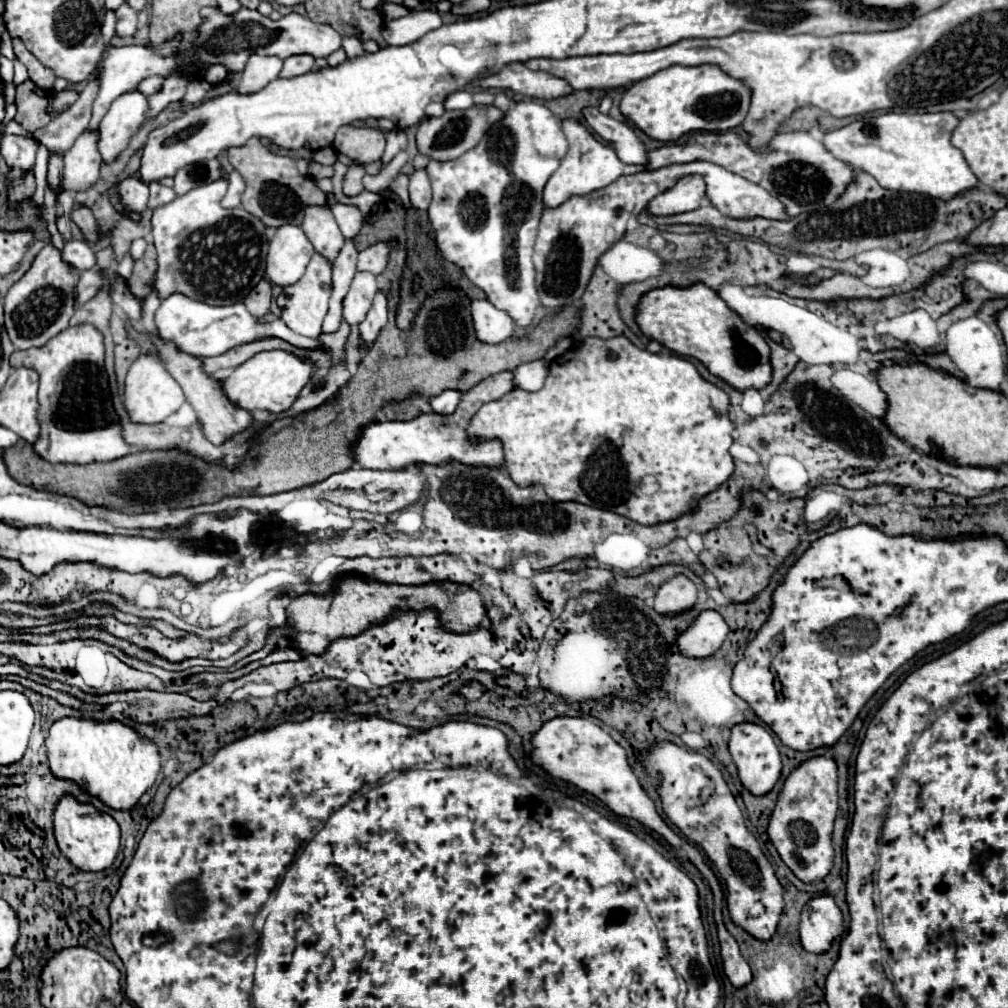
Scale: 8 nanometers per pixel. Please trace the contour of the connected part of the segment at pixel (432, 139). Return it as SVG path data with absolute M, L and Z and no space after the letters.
M474 105L464 111L446 111L442 117L428 117L420 123L418 133L416 133L418 151L432 159L438 159L438 161L456 159L462 153L466 153L468 149L472 149L484 137L484 133L496 121L500 121L500 117L504 117L504 111L496 109L494 105Z

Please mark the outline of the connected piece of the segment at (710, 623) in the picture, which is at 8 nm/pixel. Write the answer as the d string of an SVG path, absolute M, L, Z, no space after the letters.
M702 611L694 623L680 631L676 637L676 645L684 657L710 657L720 649L728 633L728 625L718 611Z

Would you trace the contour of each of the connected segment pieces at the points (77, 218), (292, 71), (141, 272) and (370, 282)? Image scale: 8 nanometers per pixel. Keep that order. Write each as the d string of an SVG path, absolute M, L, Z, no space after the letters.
M80 205L80 207L72 209L70 219L82 229L82 233L90 245L94 245L98 241L98 223L96 223L96 219L88 207Z
M296 55L296 57L288 57L284 61L284 67L280 71L280 77L296 77L296 75L304 75L314 67L316 59L308 57L308 55Z
M148 243L144 257L140 257L134 263L134 271L132 271L132 277L128 281L130 291L138 299L144 299L150 295L152 283L154 283L154 273L156 273L156 247L152 243Z
M358 271L356 277L352 279L352 285L350 285L350 289L344 297L344 305L342 305L344 319L350 325L358 325L366 317L376 291L378 291L376 277L372 273Z

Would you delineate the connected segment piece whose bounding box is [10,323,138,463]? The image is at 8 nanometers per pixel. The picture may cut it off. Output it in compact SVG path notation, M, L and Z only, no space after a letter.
M74 325L42 347L14 351L10 363L12 367L30 367L40 375L38 419L42 431L34 443L40 457L50 463L92 463L114 461L138 451L124 441L104 369L104 337L94 325Z

